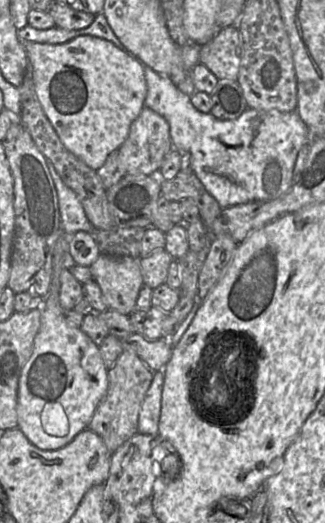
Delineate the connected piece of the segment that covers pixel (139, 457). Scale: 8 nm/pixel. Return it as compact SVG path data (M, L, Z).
M137 432L111 455L109 475L104 483L109 498L119 506L137 505L142 500L150 498L155 484L153 465L159 463L163 470L162 460L167 455L176 455L176 453L173 445L159 434L147 435Z

